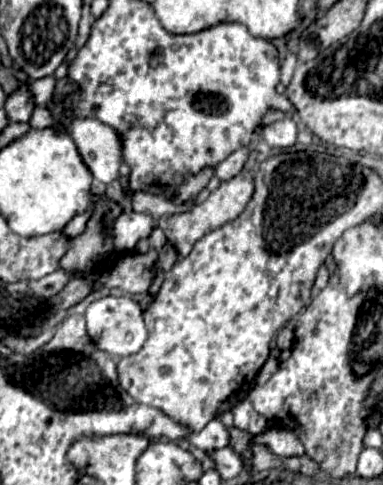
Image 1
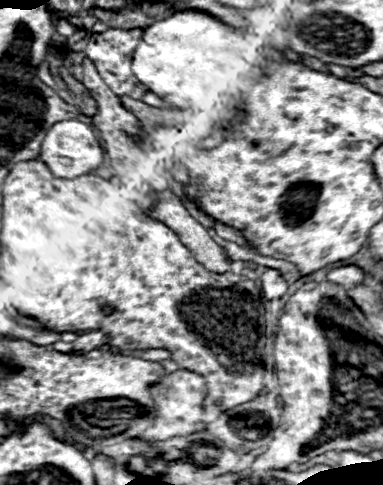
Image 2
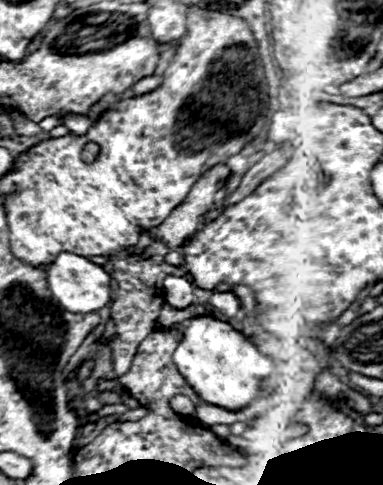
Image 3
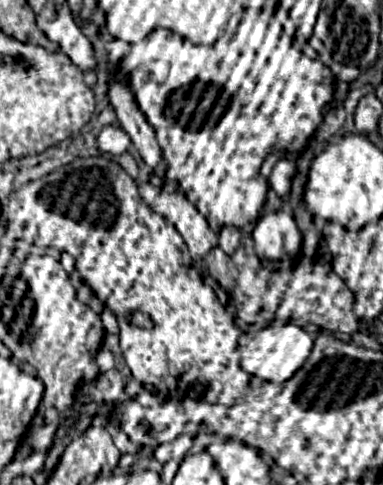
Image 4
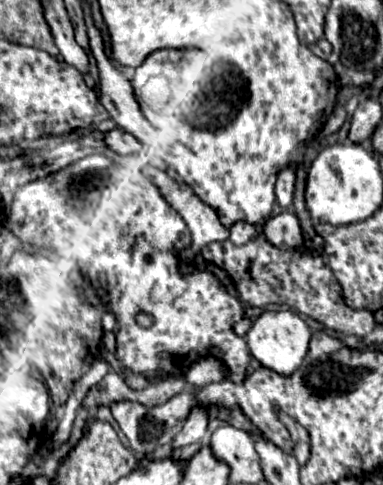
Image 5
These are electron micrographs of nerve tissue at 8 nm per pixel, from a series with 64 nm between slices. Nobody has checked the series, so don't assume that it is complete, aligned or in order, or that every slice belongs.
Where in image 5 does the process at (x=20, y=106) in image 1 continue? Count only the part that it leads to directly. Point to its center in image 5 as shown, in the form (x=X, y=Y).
(x=365, y=119)

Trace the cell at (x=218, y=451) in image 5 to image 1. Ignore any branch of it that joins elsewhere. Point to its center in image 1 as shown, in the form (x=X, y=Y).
(x=110, y=459)

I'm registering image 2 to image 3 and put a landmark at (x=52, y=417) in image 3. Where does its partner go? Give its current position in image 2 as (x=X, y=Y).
(x=26, y=36)

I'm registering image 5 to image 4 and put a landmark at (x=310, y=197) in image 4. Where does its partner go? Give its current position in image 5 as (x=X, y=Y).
(x=305, y=200)

